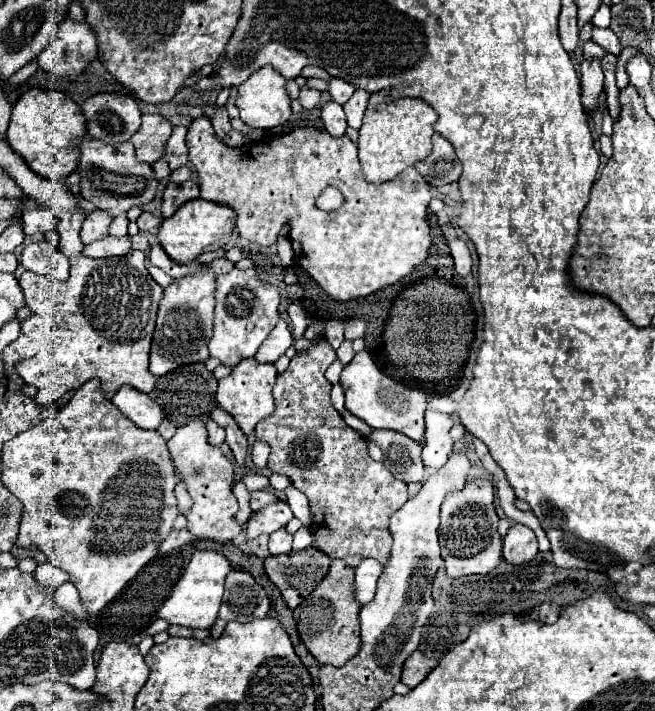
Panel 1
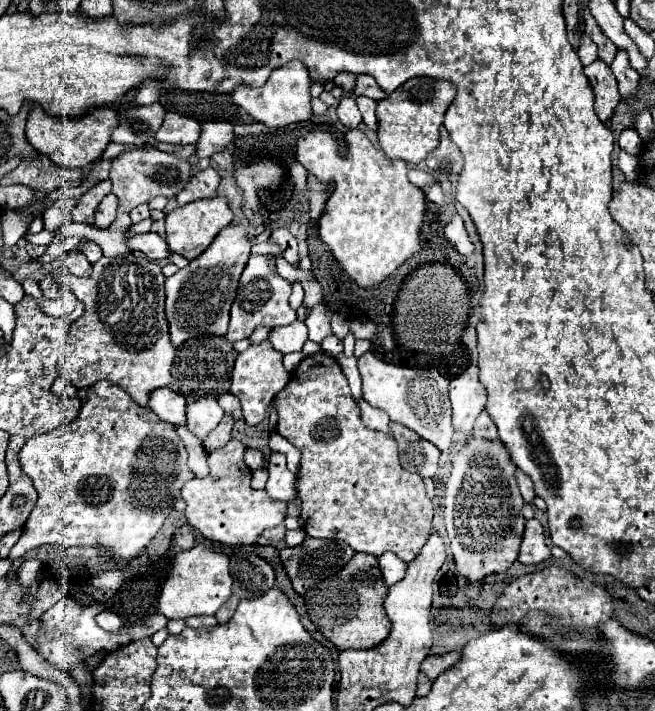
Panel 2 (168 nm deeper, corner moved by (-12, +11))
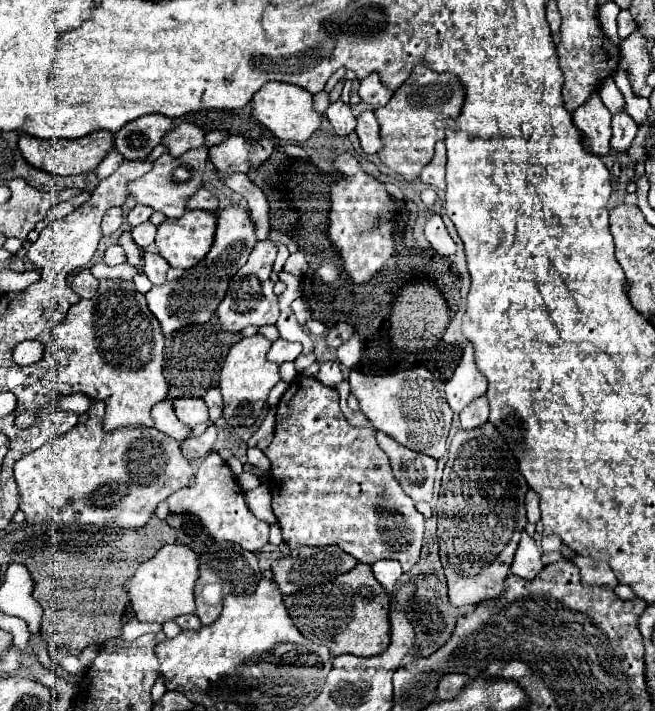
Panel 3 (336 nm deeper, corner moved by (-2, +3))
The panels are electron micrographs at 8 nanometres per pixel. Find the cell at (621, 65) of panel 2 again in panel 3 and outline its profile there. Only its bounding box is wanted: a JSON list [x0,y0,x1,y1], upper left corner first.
[610,109,638,151]

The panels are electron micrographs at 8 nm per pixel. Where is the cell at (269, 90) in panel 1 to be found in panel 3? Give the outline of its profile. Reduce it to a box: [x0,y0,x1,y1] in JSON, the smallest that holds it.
[250,81,320,143]

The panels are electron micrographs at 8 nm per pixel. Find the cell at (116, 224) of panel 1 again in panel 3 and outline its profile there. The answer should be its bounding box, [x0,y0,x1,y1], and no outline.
[126,205,152,227]

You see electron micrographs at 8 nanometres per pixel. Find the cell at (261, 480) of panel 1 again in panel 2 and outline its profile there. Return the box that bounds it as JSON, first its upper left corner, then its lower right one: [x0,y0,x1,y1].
[244,449,266,471]

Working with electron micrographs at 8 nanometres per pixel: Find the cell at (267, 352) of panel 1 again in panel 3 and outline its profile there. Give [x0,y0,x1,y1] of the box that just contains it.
[268,339,302,363]

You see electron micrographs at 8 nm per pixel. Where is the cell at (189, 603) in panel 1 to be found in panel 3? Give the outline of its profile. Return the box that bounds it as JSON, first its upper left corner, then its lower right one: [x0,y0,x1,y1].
[126,545,200,623]

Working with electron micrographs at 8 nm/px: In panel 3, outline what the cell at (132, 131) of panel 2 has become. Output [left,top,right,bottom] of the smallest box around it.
[116,113,172,159]

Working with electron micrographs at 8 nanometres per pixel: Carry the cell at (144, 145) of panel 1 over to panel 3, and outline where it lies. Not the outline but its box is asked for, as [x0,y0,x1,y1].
[160,123,204,157]

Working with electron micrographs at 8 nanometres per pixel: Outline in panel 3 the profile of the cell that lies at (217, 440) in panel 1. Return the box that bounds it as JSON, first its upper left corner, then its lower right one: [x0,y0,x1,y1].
[182,423,218,461]

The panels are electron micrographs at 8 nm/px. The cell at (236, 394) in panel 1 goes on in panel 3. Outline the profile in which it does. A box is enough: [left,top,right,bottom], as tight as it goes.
[220,335,280,427]

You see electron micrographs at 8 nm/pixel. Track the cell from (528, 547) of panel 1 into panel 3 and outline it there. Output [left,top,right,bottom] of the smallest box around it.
[512,531,544,579]

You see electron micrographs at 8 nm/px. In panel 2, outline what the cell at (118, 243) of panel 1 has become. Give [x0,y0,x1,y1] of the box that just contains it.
[126,233,170,261]

